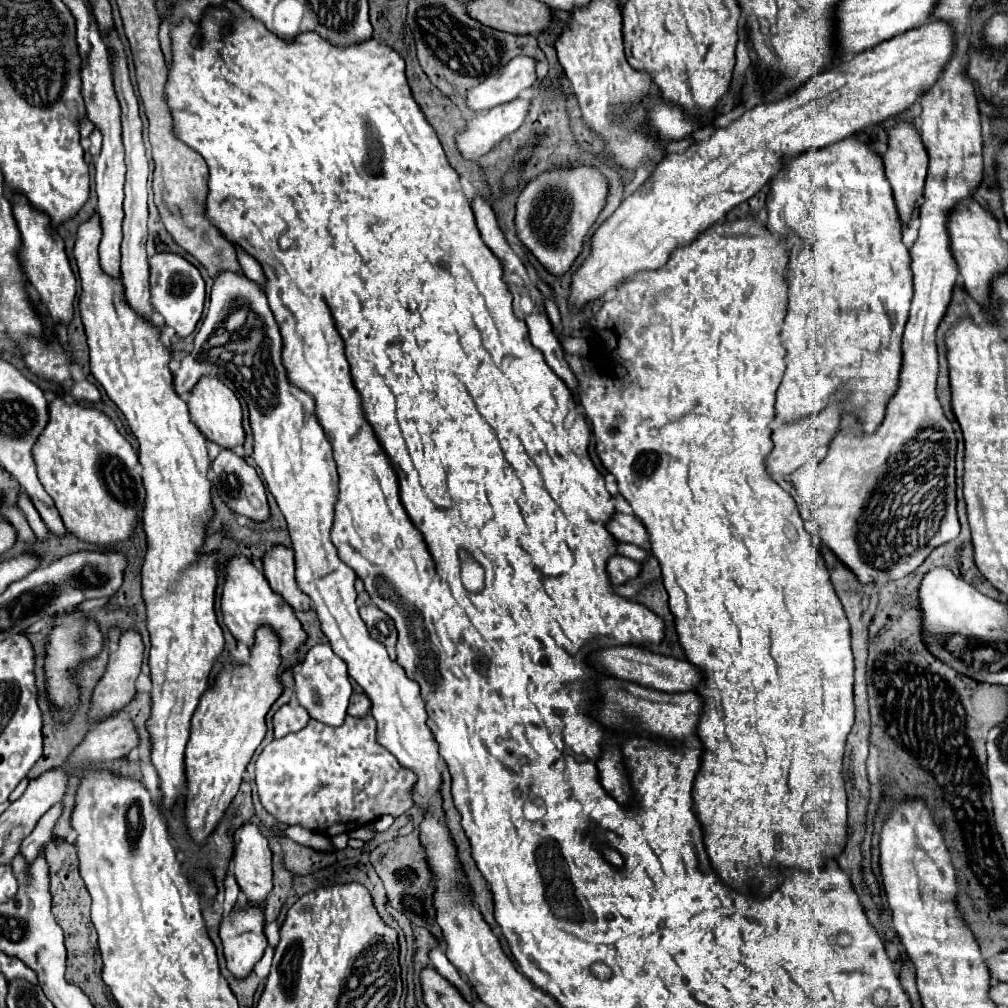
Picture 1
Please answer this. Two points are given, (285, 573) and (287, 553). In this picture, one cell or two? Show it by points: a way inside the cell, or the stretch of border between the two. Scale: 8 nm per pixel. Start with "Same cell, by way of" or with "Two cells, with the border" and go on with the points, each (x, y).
Same cell, by way of (289, 563)

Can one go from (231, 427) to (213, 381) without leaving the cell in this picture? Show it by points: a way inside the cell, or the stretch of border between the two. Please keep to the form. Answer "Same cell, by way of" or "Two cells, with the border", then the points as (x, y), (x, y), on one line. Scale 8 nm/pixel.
Same cell, by way of (217, 408)

